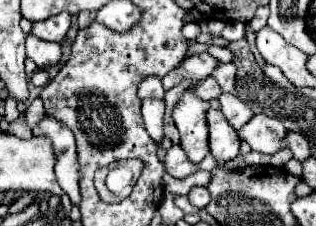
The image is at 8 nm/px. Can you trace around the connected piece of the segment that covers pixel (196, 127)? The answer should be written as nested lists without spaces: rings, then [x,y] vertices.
[[[186,91],[174,107],[174,123],[180,131],[180,145],[192,163],[200,163],[208,153],[208,103]]]

